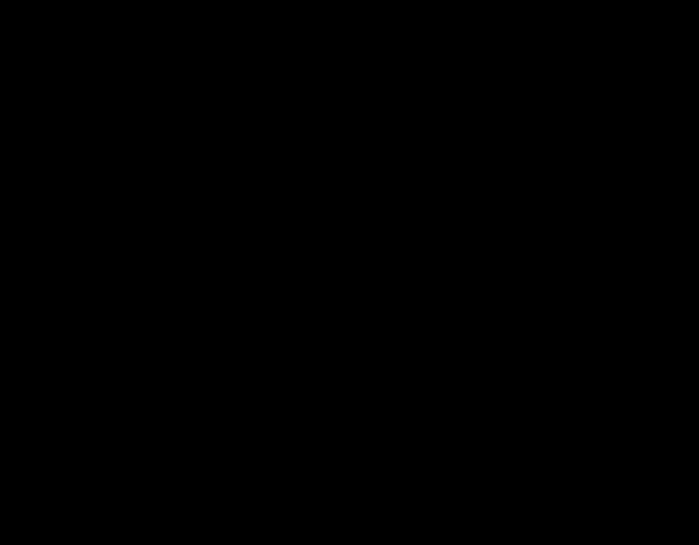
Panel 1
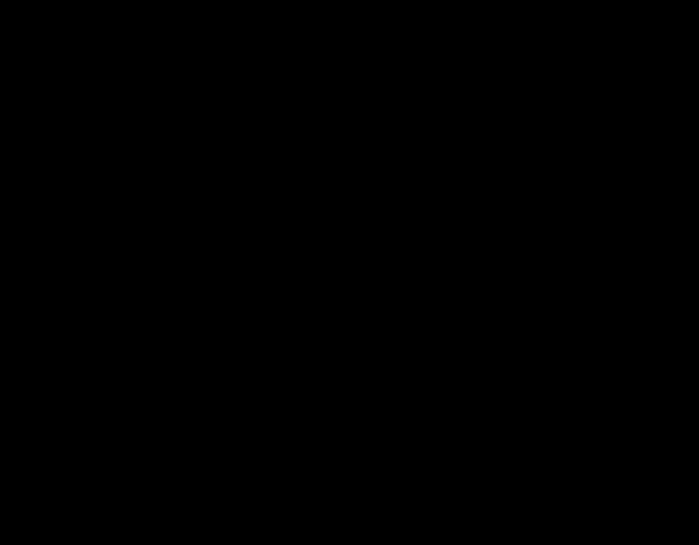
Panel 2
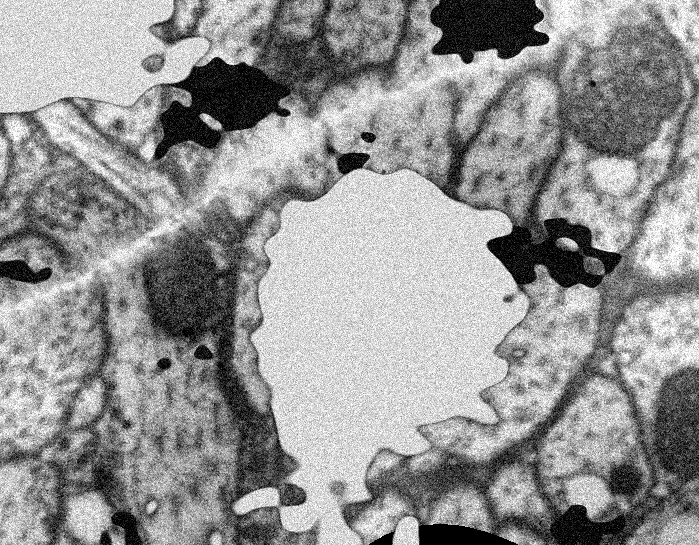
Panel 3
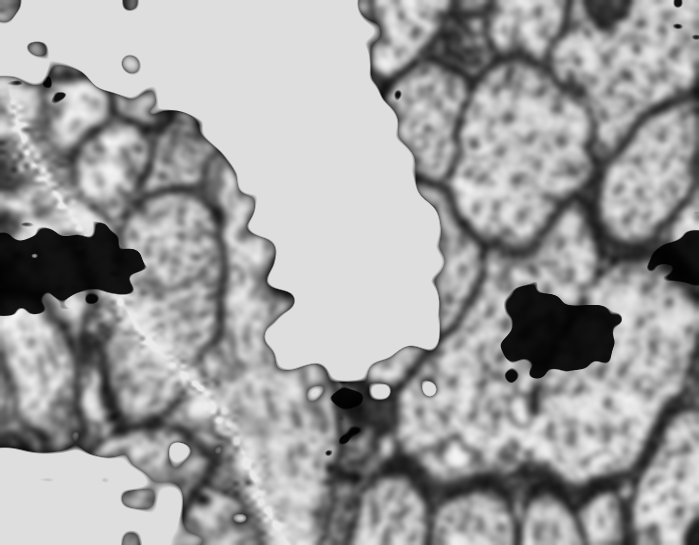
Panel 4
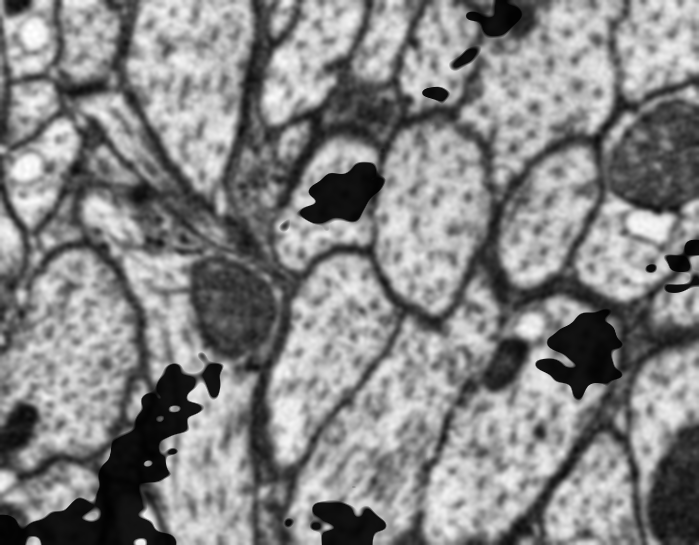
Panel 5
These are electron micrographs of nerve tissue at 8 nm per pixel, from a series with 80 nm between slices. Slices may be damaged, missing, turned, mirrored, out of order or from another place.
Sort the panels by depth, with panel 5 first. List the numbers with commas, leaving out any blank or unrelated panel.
5, 3, 4

